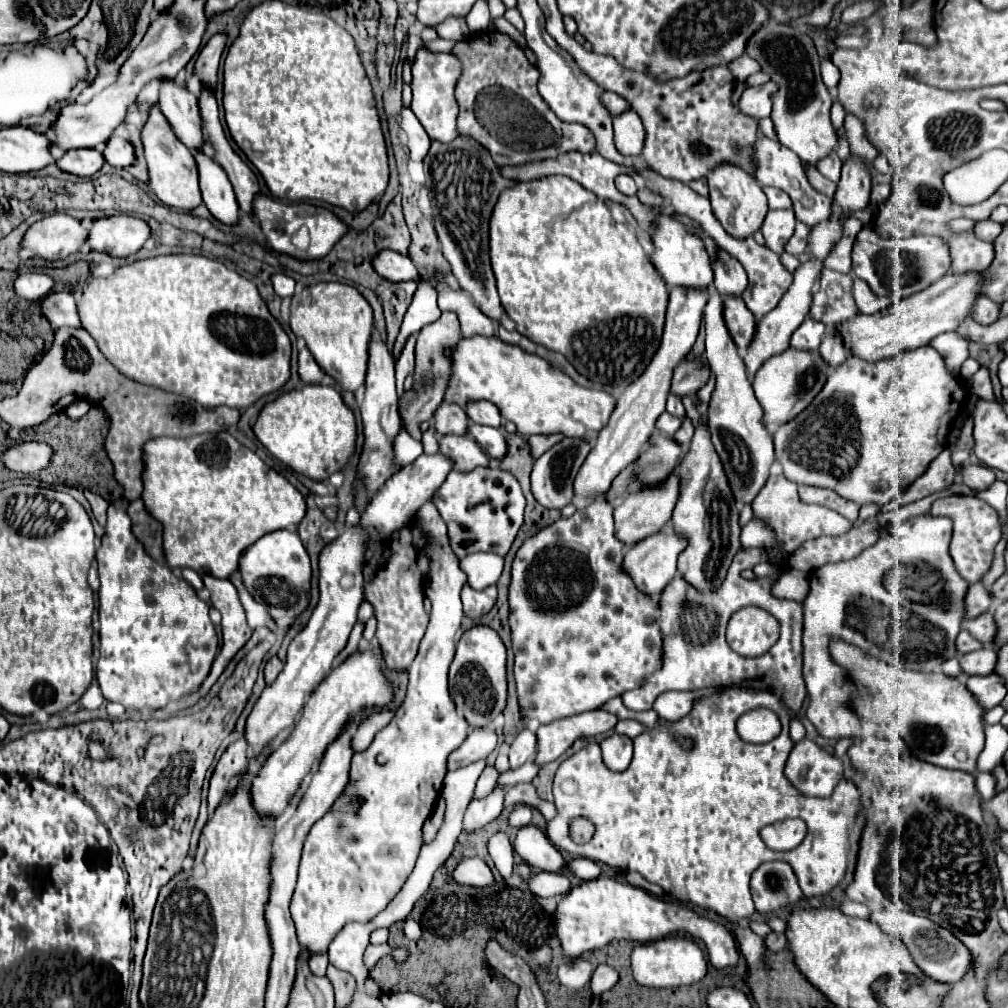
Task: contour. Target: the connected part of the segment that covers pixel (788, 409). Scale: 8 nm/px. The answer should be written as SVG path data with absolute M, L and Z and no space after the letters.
M790 347L784 353L770 357L760 367L760 371L756 373L756 377L752 381L756 399L760 401L760 405L764 409L764 425L768 429L774 429L774 427L794 419L820 393L828 375L830 375L830 365L826 365L826 361L822 361L822 357L818 357L818 351L800 351L800 349Z

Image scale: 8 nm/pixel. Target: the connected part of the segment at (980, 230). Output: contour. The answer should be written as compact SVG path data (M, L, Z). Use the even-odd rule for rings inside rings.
M986 219L986 221L978 221L976 227L974 227L976 237L982 239L982 241L990 241L990 243L1000 235L1000 231L1002 231L1002 225L996 223L996 221L990 221L990 219Z

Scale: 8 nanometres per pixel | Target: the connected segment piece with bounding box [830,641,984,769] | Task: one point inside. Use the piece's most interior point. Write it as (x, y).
(935, 714)

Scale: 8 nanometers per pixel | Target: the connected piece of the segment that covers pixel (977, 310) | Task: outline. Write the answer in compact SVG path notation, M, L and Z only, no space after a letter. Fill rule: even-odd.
M978 297L978 301L974 301L974 313L972 313L972 317L974 317L978 323L988 325L988 323L992 323L994 319L1000 317L1000 307L998 307L998 303L990 301L988 297Z

